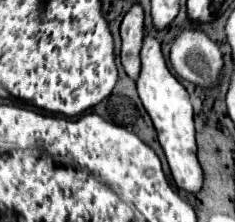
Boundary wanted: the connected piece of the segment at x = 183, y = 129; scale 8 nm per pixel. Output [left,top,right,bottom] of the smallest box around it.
[138,35,204,193]

